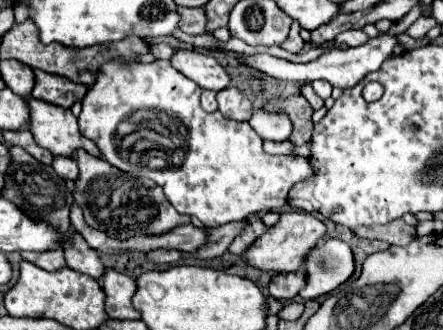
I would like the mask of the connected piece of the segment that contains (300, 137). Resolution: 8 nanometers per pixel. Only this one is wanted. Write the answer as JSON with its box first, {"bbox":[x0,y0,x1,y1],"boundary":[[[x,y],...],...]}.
{"bbox":[264,97,312,145],"boundary":[[[276,97],[264,103],[266,113],[286,113],[292,121],[292,135],[288,137],[294,145],[304,145],[312,137],[312,107],[304,97]]]}

